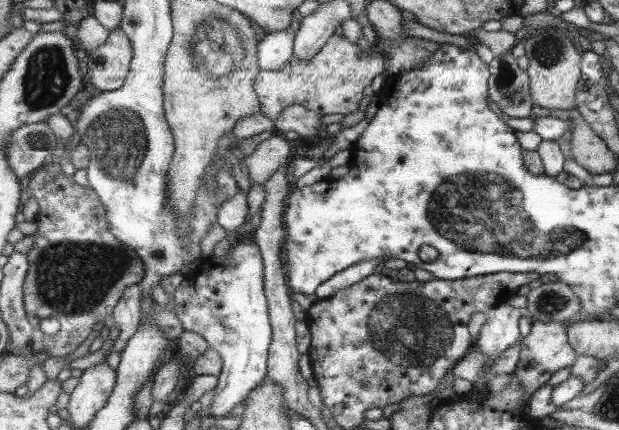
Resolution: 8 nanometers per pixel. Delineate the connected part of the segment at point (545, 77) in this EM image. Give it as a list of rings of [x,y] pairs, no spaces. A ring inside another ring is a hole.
[[[555,24],[530,33],[524,38],[525,56],[528,68],[525,70],[528,79],[528,91],[533,105],[544,109],[570,109],[574,105],[576,82],[581,77],[581,59],[572,47],[572,41],[564,37],[564,30],[556,29]]]

